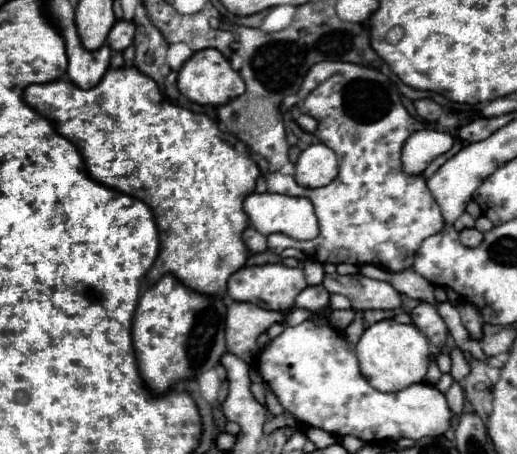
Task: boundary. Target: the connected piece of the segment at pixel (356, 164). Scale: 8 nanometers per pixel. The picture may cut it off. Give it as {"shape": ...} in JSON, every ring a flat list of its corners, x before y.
{"shape":[[346,63,346,71,332,75,324,83,320,83,304,103,300,103,300,111,312,115,318,121,316,137,328,145,340,159,340,173,338,177,320,189,306,189,294,181,292,175,282,175,280,171,268,175,268,191,270,193,282,193,282,195,296,195,296,197,308,197,314,203,314,211,320,223,320,235,312,241,286,241,286,235,274,233,268,235,268,249,276,255,280,255,284,249,294,247,304,251,310,259,318,263,352,263,352,265,378,265,386,269,388,273,400,273,412,267,412,259,420,243,444,229,444,217,440,213,438,203,434,201,432,193,426,187,426,173,420,177,410,177,402,171,400,163,400,149,402,143,408,139,412,131,426,129,424,121,416,121,408,115,404,105,400,103,400,95,396,91,394,97,394,85,386,75,382,75,378,69]]}

